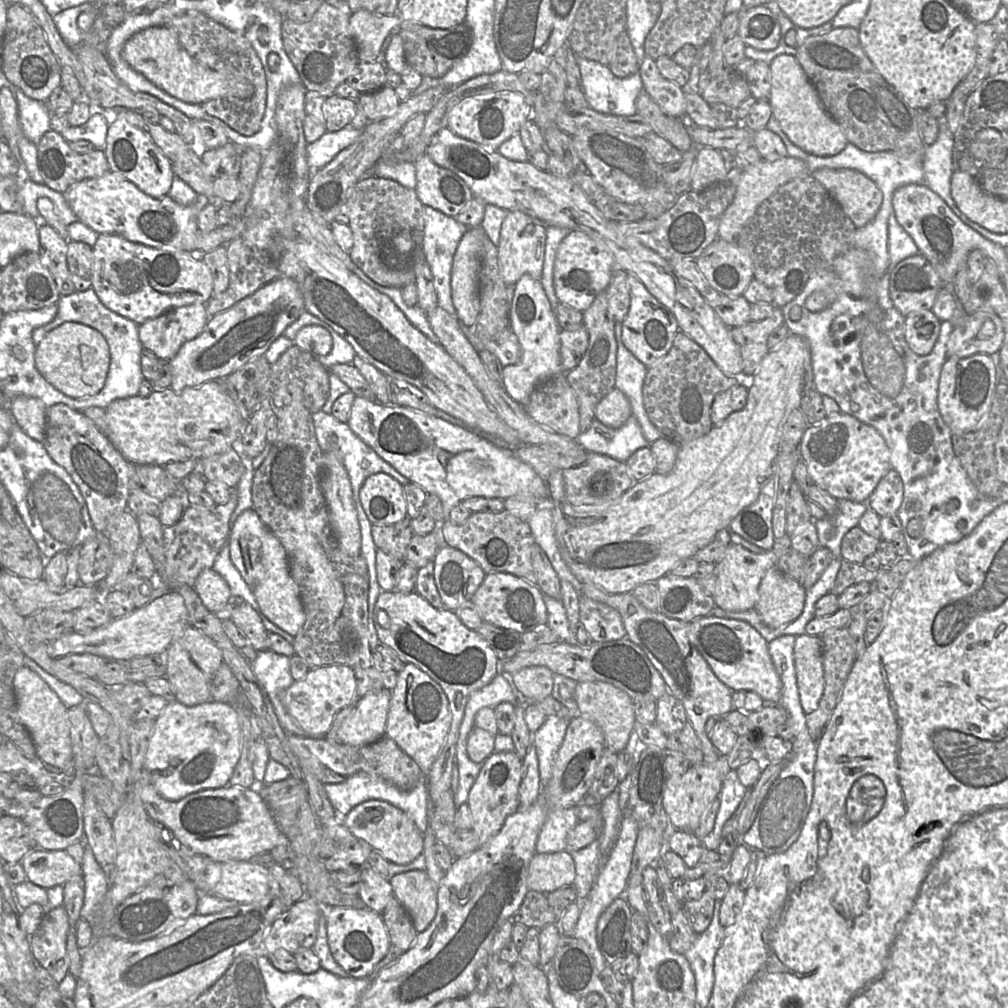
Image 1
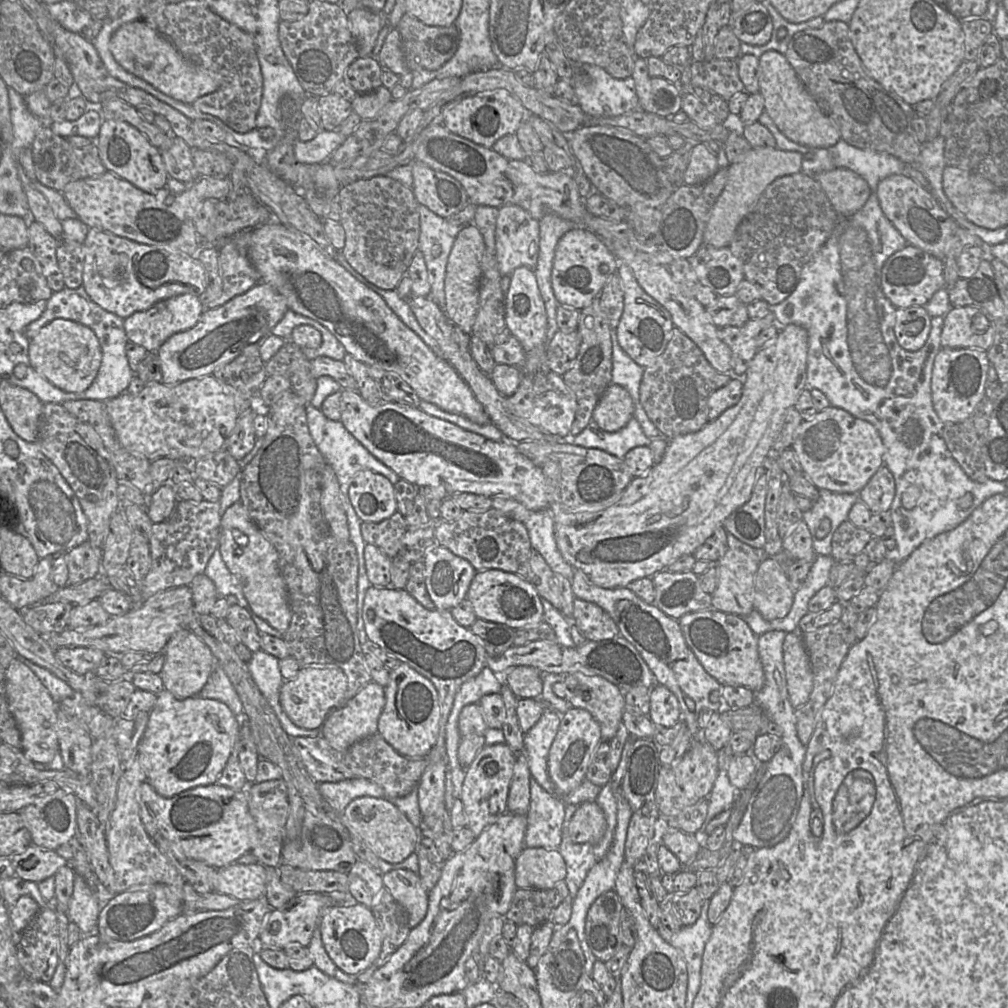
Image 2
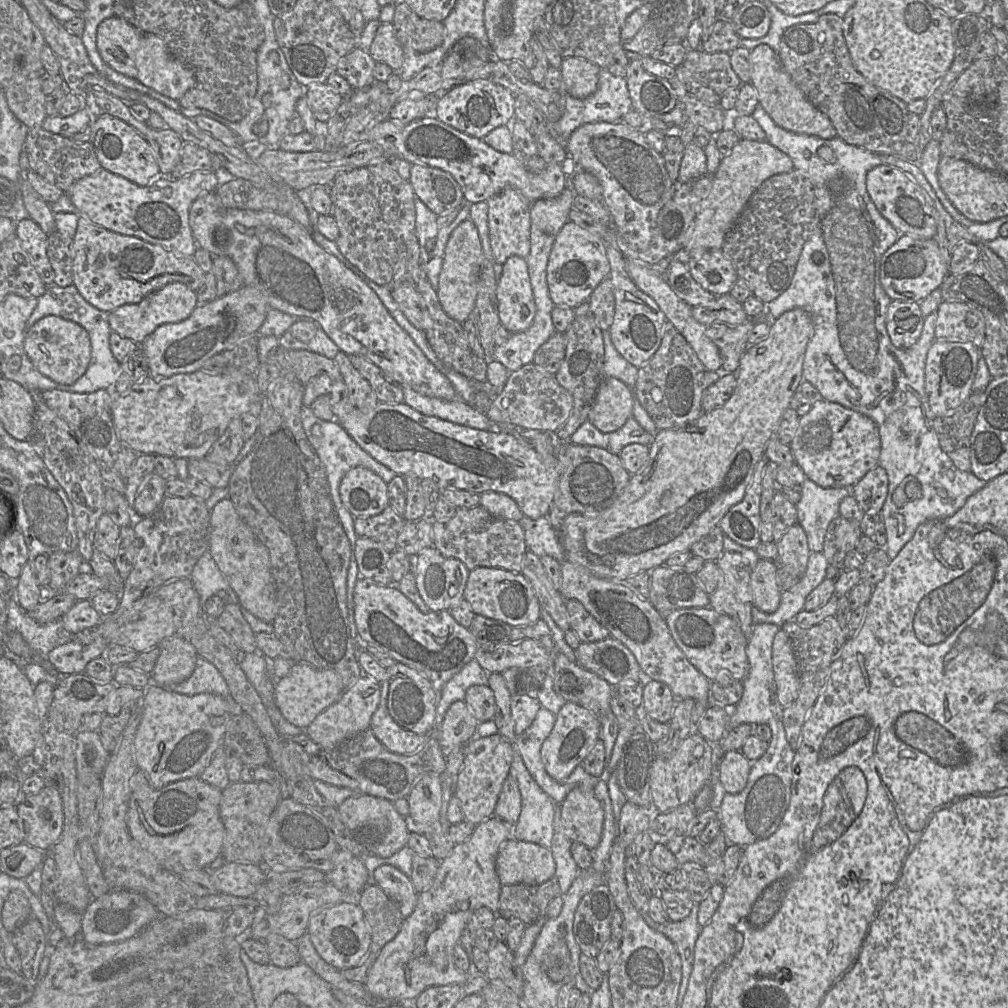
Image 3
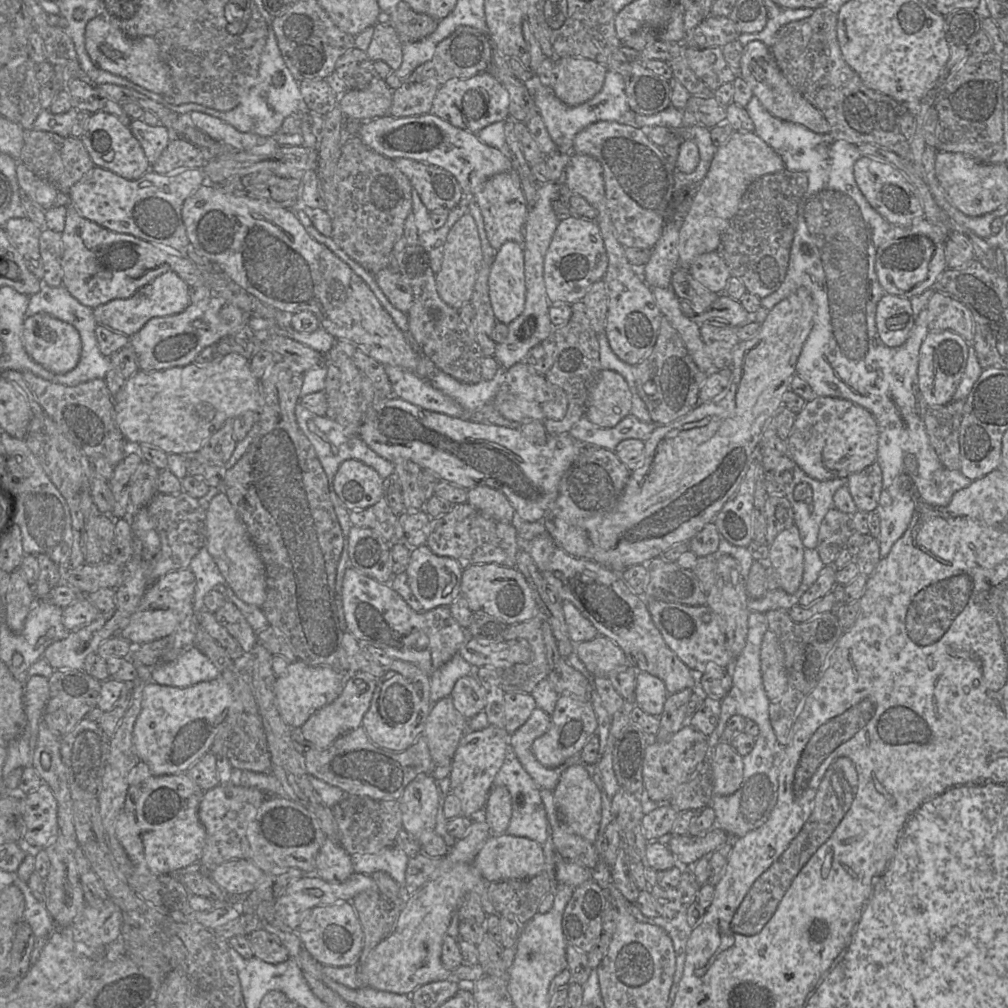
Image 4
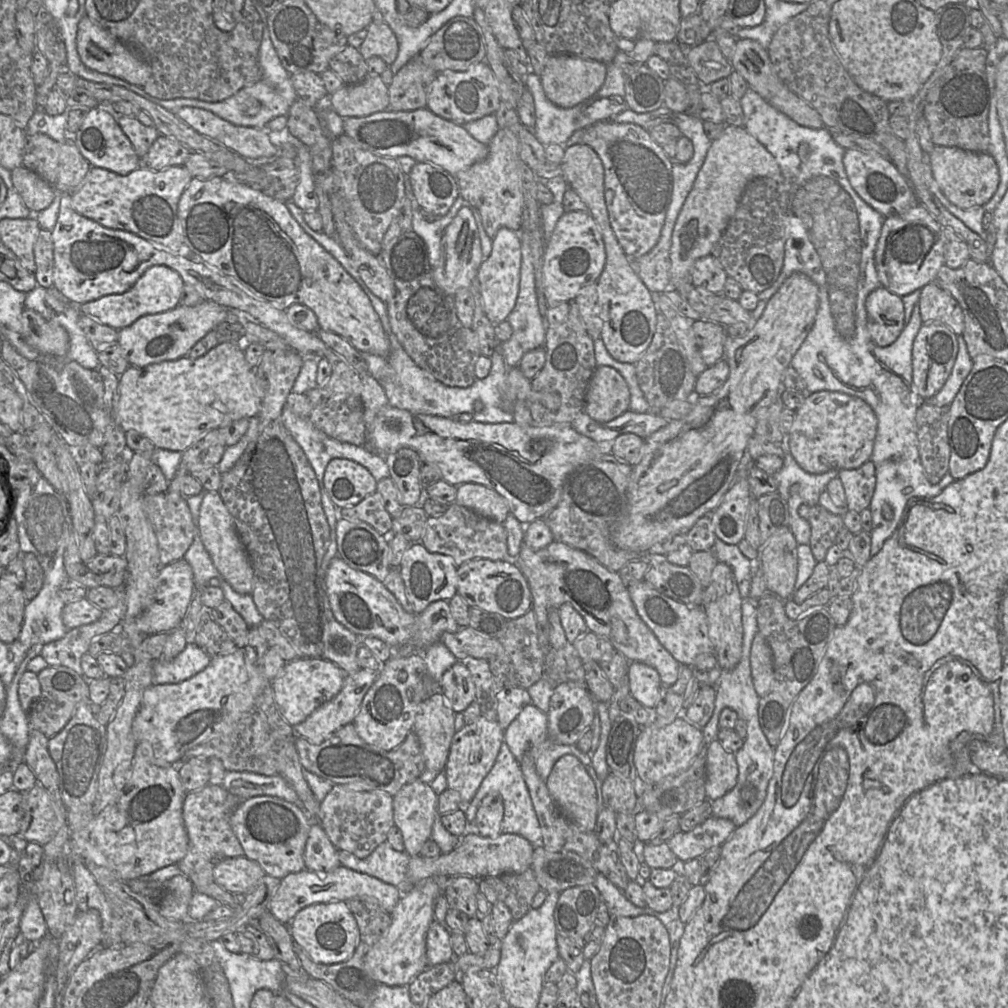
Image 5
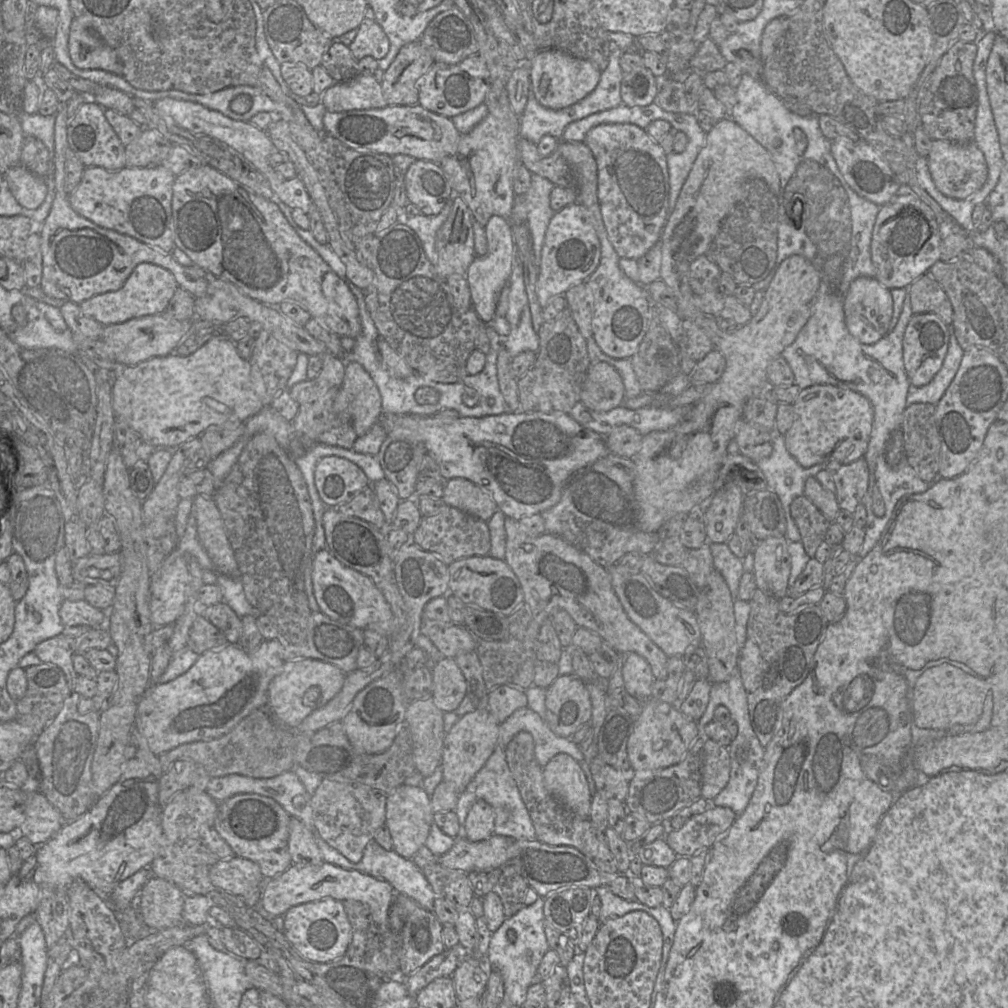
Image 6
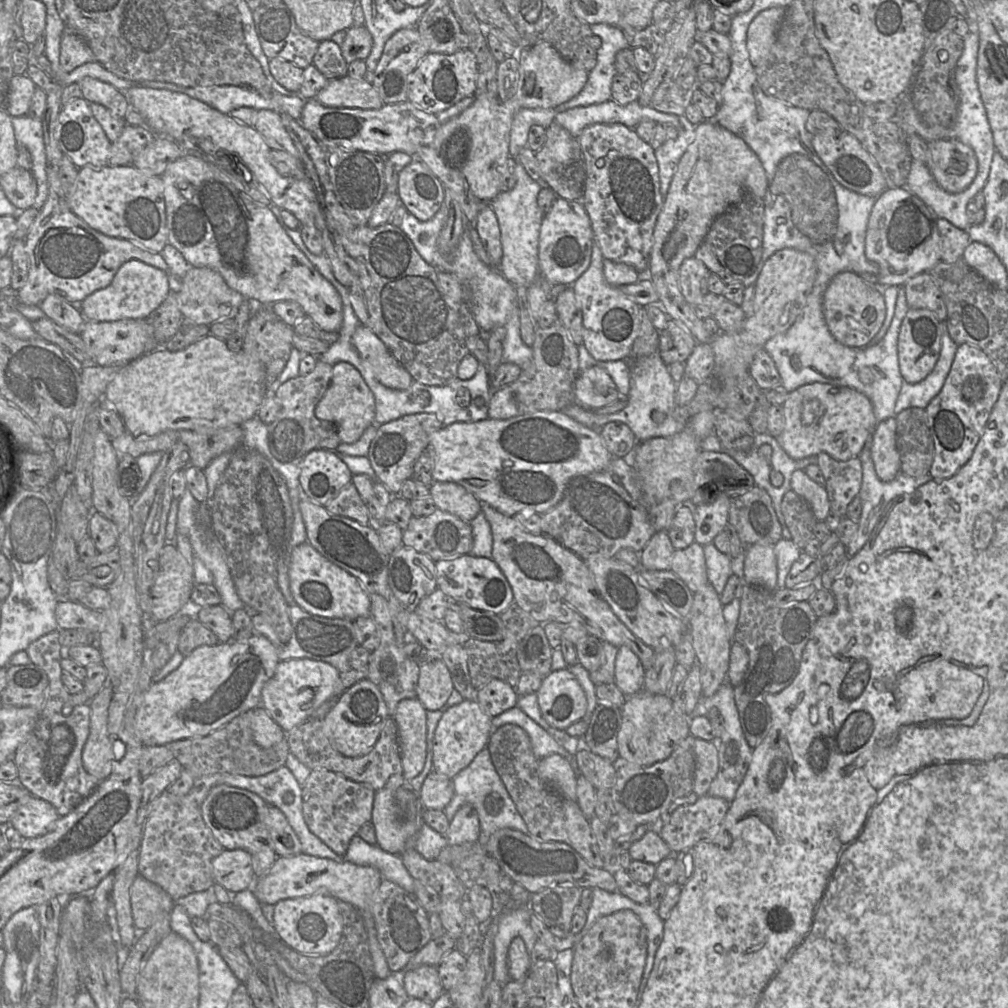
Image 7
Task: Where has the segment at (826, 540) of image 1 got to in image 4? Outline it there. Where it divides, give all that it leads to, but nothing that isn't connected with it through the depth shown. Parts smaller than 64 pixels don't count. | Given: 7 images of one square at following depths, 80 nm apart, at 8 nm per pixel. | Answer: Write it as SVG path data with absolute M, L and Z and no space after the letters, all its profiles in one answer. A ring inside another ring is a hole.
M797 464L793 468L792 481L784 485L786 498L794 511L794 525L797 526L805 548L816 549L820 524L831 509L835 508L833 496L838 488L846 486L844 479L816 480L807 475ZM805 483L812 489L812 496L797 500L793 495L795 486Z

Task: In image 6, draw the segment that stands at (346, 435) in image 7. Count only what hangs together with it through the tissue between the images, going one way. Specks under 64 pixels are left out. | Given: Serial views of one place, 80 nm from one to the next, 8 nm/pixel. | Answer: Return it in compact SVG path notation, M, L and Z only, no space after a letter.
M346 362L342 386L334 400L334 410L348 412L358 437L377 422L382 411L380 391L365 368L356 362Z

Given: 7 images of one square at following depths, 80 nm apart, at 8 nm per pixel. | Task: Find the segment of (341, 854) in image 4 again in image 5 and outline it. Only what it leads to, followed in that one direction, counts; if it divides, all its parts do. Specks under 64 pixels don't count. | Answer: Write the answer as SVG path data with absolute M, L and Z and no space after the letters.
M313 823L304 850L305 870L334 870L341 866L338 852L319 823Z

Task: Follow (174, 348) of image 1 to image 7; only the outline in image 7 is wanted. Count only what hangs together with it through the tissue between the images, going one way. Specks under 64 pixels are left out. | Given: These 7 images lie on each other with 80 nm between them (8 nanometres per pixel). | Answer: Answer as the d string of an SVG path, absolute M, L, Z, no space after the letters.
M132 259L121 265L107 287L93 292L76 306L79 307L83 316L90 321L147 319L164 301L169 291L172 290L172 283L176 283L177 280L161 269Z

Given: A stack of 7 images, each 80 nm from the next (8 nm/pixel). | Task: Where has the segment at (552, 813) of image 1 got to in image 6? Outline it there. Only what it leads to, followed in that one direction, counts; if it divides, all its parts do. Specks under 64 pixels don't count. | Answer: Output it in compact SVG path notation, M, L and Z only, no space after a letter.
M497 746L483 768L475 775L465 790L459 794L455 809L461 825L464 824L472 805L478 800L484 800L492 806L495 812L494 835L505 836L513 840L536 840L536 831L521 797L517 783L509 769L505 748Z

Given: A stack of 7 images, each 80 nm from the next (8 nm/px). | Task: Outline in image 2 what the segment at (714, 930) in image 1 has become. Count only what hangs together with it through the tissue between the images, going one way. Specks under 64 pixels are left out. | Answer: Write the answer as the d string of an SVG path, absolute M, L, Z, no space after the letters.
M705 900L700 917L690 926L683 926L677 931L666 927L656 929L668 944L682 953L685 959L688 973L687 995L694 994L696 984L700 982L703 953L711 935L713 925L707 920L707 906L708 900Z

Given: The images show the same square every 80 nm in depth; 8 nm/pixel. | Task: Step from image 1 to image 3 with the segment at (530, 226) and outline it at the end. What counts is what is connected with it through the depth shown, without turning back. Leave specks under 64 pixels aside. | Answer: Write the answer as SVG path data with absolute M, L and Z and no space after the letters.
M513 188L503 189L486 202L489 239L495 262L502 265L511 256L526 260L530 252L530 203Z

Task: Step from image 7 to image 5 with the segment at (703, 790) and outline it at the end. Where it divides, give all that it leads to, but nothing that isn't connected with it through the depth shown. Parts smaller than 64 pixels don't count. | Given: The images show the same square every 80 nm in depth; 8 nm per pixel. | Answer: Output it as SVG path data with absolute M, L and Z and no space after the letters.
M717 739L706 748L706 797L713 801L732 790L737 783L738 765L735 754L726 750Z

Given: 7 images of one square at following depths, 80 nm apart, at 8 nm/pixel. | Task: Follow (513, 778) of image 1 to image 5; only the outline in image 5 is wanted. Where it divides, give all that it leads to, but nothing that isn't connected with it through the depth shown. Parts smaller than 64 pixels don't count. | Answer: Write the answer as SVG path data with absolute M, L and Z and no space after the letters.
M481 716L471 724L465 724L453 736L448 760L443 772L448 788L459 793L463 805L471 802L482 781L492 769L504 742L504 730L497 721L489 721Z

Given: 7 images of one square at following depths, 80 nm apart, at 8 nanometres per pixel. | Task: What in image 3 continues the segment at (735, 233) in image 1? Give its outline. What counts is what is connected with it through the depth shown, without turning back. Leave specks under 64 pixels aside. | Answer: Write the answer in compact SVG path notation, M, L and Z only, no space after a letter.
M740 139L731 153L722 158L714 173L711 190L699 205L691 237L683 250L692 258L698 258L709 250L721 250L726 234L757 188L771 176L792 170L791 158L766 140Z

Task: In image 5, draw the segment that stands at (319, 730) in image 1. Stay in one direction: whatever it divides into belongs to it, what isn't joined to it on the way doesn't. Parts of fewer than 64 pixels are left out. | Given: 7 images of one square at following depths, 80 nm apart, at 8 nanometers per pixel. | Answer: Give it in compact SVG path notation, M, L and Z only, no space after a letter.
M298 658L286 663L283 671L272 681L275 702L281 716L292 727L302 723L341 691L345 676L336 664L323 658Z

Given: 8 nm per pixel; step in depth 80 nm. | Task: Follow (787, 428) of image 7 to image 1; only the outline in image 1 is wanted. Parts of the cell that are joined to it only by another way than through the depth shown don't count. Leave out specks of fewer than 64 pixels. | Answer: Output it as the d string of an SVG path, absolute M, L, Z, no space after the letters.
M843 412L829 414L821 422L809 425L799 452L814 484L837 500L867 503L878 482L892 469L890 451L881 434Z

